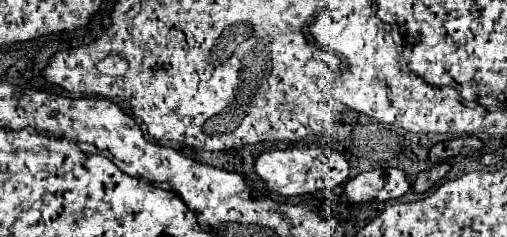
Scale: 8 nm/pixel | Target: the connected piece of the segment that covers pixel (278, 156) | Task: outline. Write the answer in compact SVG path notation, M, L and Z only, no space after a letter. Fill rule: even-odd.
M293 147L262 152L254 162L254 172L270 192L276 192L280 196L296 196L324 188L332 190L338 184L344 184L348 178L348 162L342 154L328 148Z

